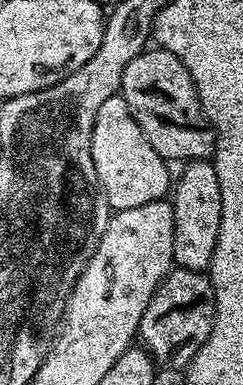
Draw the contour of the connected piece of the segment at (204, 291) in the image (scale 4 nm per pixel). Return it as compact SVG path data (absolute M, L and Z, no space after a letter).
M173 268L154 291L140 320L138 341L157 366L187 366L192 356L206 343L216 318L216 286L204 271Z

